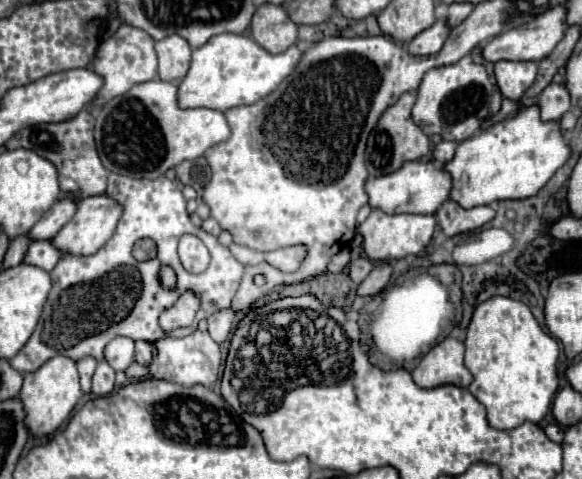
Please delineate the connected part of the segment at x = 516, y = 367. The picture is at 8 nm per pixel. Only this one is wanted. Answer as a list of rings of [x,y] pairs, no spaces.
[[[494,296],[474,308],[466,328],[466,368],[474,380],[470,394],[486,408],[486,420],[492,428],[510,430],[530,420],[540,422],[558,390],[556,360],[558,342],[548,336],[534,320],[530,308],[518,300]]]

